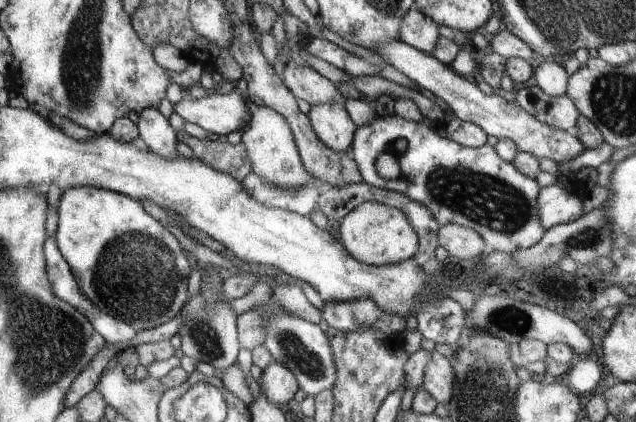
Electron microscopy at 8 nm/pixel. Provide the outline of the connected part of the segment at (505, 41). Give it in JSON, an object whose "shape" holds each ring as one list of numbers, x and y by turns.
{"shape":[[504,30,501,33,496,33,489,38,489,48,493,50,497,55,509,58,521,58,528,61,533,67,537,67,541,61,543,61,543,56,535,53,532,49,527,47,524,41,521,41,518,37,515,37,509,31]]}

